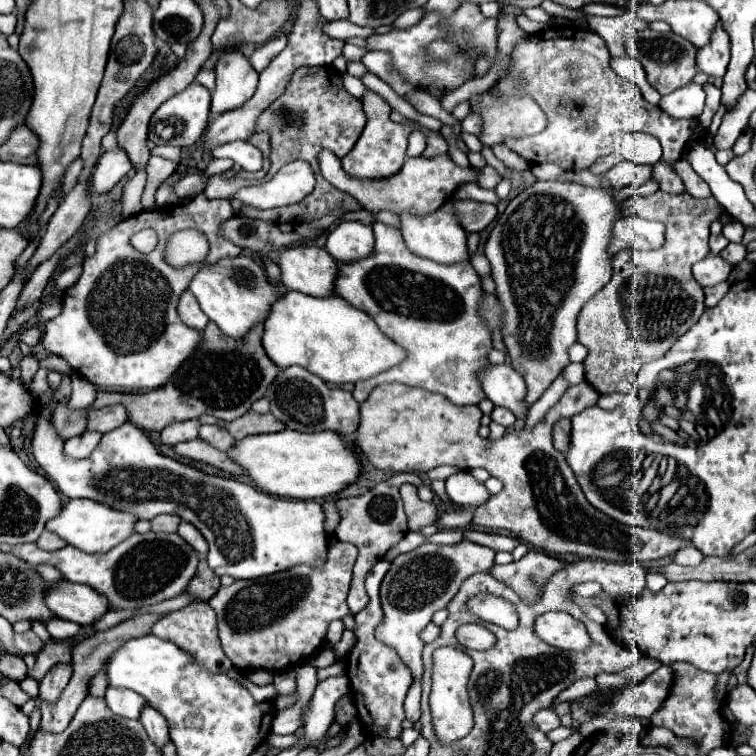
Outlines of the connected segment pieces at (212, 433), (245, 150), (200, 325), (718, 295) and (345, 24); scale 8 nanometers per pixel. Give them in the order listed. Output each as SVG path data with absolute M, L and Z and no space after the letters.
M202 425L200 431L198 431L198 435L200 435L200 439L210 441L214 447L218 447L222 451L232 449L232 445L236 443L236 439L230 437L230 433L226 429L218 427L218 425Z
M230 141L212 149L214 157L228 157L246 171L262 169L262 153L248 141Z
M184 291L182 297L180 297L178 315L180 315L180 319L182 319L188 327L198 329L198 331L202 331L202 329L206 327L206 323L208 323L208 317L202 313L196 297L194 297L190 291Z
M718 283L718 285L714 285L714 287L706 287L704 289L704 295L706 295L706 307L714 307L726 293L728 293L728 289L730 289L730 283Z
M334 21L334 23L324 25L324 33L328 33L330 37L336 37L336 39L348 39L348 37L364 37L364 39L368 39L370 35L374 35L374 29L356 27L350 21Z

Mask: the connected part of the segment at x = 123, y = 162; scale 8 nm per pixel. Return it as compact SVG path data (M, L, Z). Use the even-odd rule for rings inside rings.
M118 145L112 151L104 151L92 173L92 189L98 193L108 193L122 177L132 171L132 163L124 149Z

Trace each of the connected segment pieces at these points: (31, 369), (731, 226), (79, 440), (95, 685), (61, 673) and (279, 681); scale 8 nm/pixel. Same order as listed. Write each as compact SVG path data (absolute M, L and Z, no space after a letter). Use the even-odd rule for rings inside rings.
M32 355L24 357L22 363L20 363L20 369L22 369L22 373L20 373L20 381L24 381L24 385L30 387L32 379L34 379L34 375L36 375L36 371L38 371L38 359L32 357Z
M728 221L728 225L722 227L722 233L728 241L734 241L734 243L740 243L742 241L742 235L744 235L744 225L740 221Z
M84 431L82 435L72 437L72 439L68 439L64 443L64 453L68 457L72 457L72 459L84 459L84 457L88 457L96 449L100 437L102 435L96 433L96 431Z
M106 663L100 669L100 673L96 673L96 677L92 677L92 681L88 683L88 693L94 697L104 697L108 689L108 675L106 675Z
M70 663L52 667L46 673L46 677L40 681L40 695L38 695L38 699L46 701L46 703L54 703L60 697L60 693L64 691L64 687L68 685L70 675L72 675L72 665Z
M286 669L274 675L274 687L278 691L278 695L290 695L296 691L296 679L294 679L294 671Z

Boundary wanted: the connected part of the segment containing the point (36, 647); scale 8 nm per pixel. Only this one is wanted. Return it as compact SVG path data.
M26 631L26 633L16 633L14 635L14 643L22 653L32 653L36 655L42 649L42 639L34 633L34 631Z

